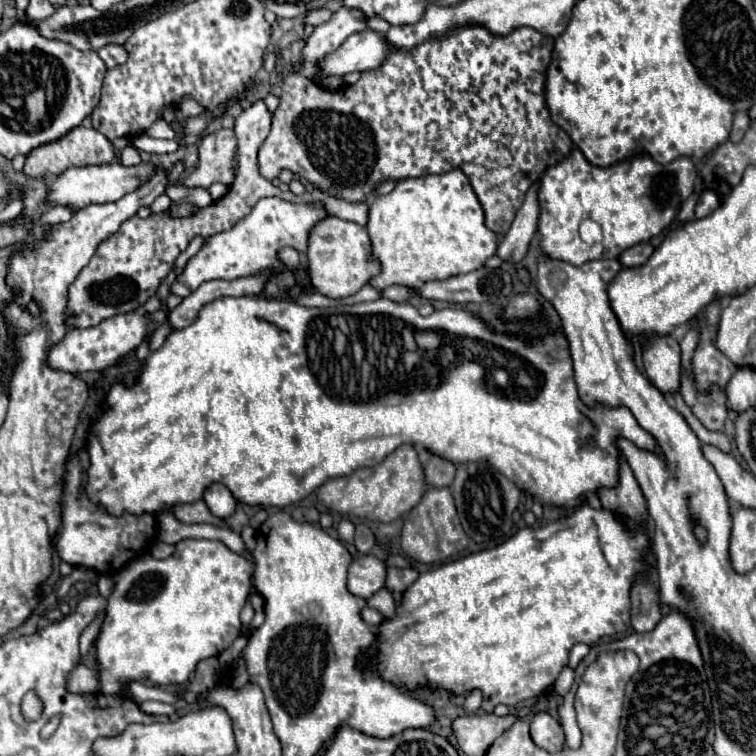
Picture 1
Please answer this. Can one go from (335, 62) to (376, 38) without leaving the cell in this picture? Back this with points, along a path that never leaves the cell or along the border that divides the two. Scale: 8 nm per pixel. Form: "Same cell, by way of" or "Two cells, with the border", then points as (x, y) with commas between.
Same cell, by way of (355, 55)

